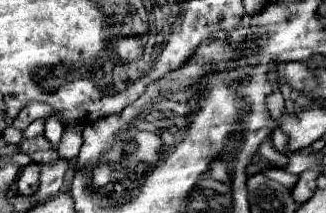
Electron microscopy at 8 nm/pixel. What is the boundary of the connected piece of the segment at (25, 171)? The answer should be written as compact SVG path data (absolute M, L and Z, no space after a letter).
M28 164L22 168L18 180L16 180L16 186L18 186L18 192L20 194L32 194L32 190L36 190L38 186L38 174L40 174L40 166L38 164Z

